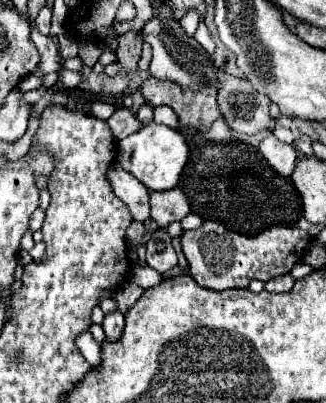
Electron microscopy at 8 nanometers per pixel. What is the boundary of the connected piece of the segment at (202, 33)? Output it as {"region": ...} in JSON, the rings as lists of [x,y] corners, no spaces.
{"region":[[[203,21],[199,23],[199,26],[194,34],[194,38],[203,46],[205,51],[212,55],[212,52],[214,52],[216,45]]]}

